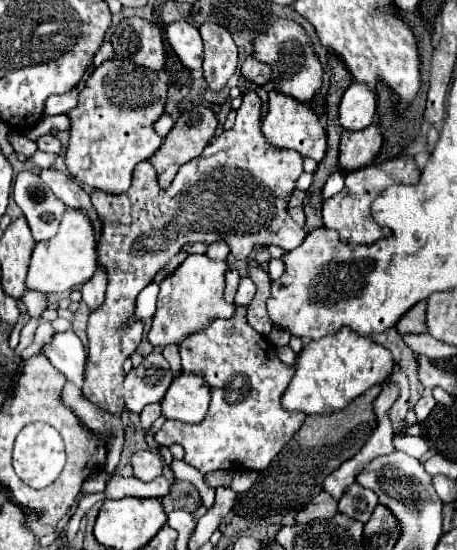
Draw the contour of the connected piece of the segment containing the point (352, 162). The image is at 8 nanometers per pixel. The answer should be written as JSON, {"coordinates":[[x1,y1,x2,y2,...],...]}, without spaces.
{"coordinates":[[371,124,369,128,361,132,347,132,341,134,341,150,339,150,339,166,345,172,369,166,371,160,381,150,381,130,377,124]]}

